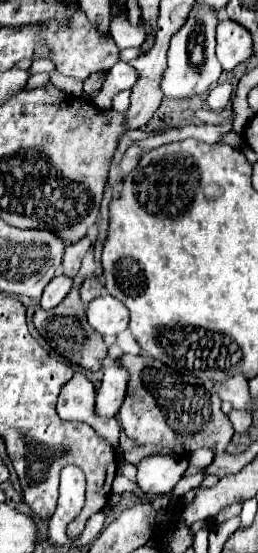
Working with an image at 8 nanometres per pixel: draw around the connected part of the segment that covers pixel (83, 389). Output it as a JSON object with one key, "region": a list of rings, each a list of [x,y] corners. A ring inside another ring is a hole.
{"region":[[[75,374],[59,394],[57,412],[63,420],[77,420],[89,424],[95,432],[105,436],[113,448],[119,444],[119,426],[115,418],[103,418],[95,412],[95,386],[83,374]]]}

